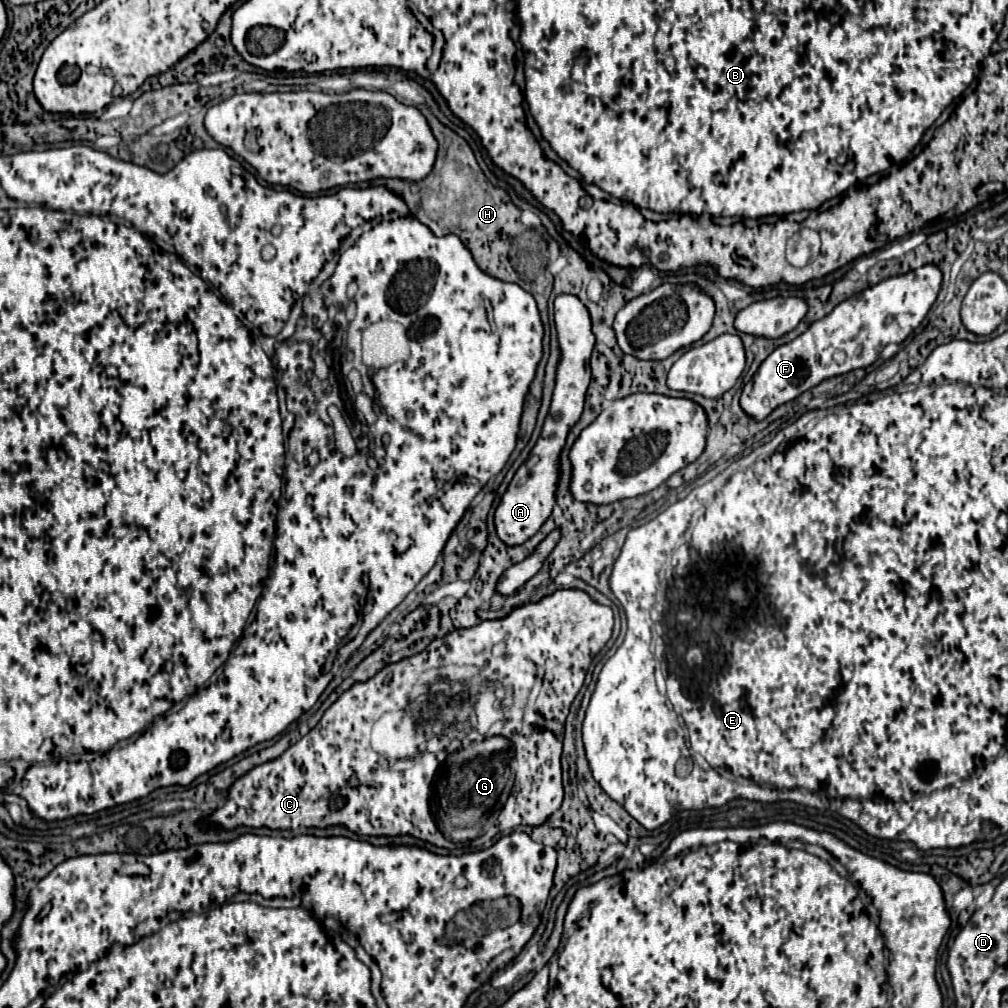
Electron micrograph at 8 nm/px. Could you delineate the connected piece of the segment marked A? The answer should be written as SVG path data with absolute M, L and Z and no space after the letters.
M560 295L554 299L554 323L556 323L556 333L558 333L560 361L556 367L556 385L552 393L550 411L546 415L540 439L536 441L534 449L516 471L514 479L510 481L494 513L496 535L508 547L522 545L524 541L528 541L532 535L536 535L542 523L550 517L552 507L554 507L556 483L558 483L558 457L566 443L566 435L570 427L582 415L584 395L590 383L590 353L594 347L594 335L592 335L588 309L580 303L578 297Z

